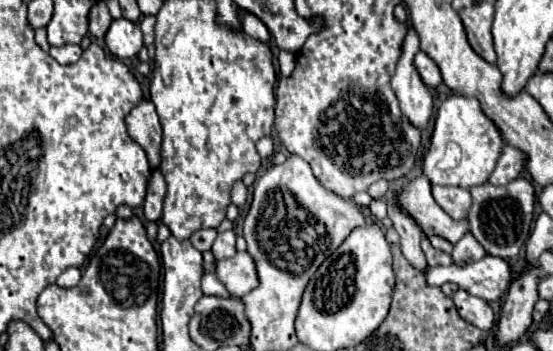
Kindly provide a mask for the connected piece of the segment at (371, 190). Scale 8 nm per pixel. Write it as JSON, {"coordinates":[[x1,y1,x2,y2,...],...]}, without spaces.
{"coordinates":[[380,179,368,187,368,195,374,199,382,199,386,193,388,193,388,181,386,179]]}

